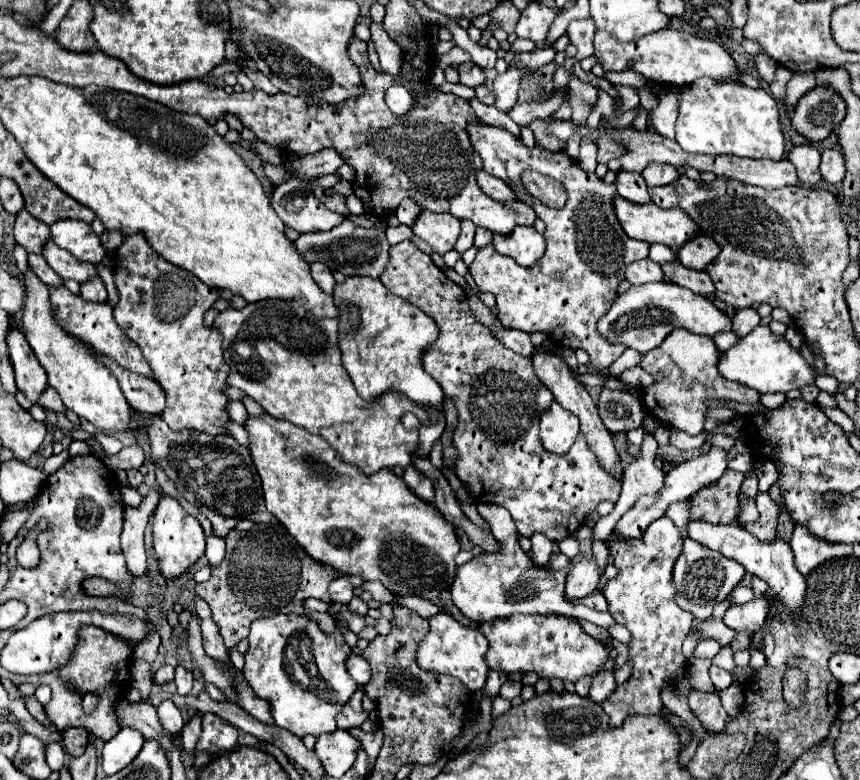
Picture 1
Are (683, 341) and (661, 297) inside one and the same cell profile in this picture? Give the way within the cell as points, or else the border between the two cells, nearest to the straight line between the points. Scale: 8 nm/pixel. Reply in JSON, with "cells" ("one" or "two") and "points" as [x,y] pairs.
{"cells":"two","points":[[642,355],[660,346],[661,342],[666,340],[666,337],[675,328],[685,328],[686,331],[694,335],[712,337]]}

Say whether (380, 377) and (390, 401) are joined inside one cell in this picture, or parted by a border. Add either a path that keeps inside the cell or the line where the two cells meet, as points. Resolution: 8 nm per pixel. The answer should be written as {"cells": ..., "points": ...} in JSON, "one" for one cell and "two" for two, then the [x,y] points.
{"cells":"two","points":[[358,394],[365,400],[374,400],[385,392],[397,391],[398,393],[405,394],[409,400],[418,405]]}

